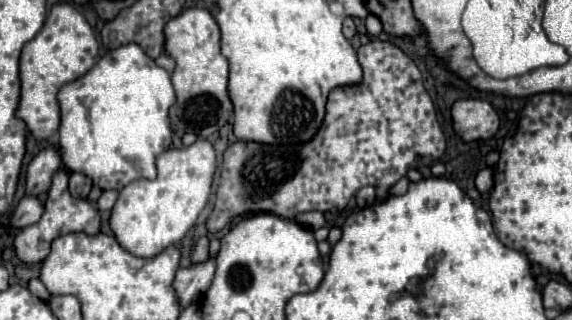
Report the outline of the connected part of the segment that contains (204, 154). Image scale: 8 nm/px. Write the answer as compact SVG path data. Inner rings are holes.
M206 139L194 141L190 147L168 149L156 159L158 175L154 181L136 179L120 193L110 213L110 229L118 243L136 257L150 259L166 247L178 243L194 225L204 209L216 171L216 153Z

